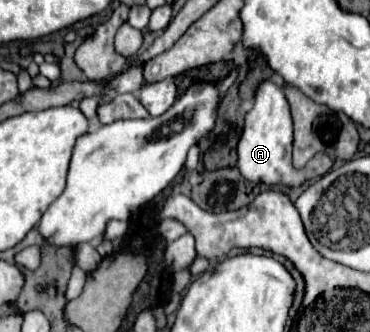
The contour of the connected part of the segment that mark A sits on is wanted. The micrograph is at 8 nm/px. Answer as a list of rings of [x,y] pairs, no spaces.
[[[261,81],[255,93],[255,105],[245,115],[245,127],[237,145],[237,167],[251,183],[265,185],[301,185],[307,179],[323,177],[333,167],[333,159],[325,153],[315,155],[303,169],[295,169],[292,165],[293,121],[289,113],[289,103],[285,93],[273,81]]]

